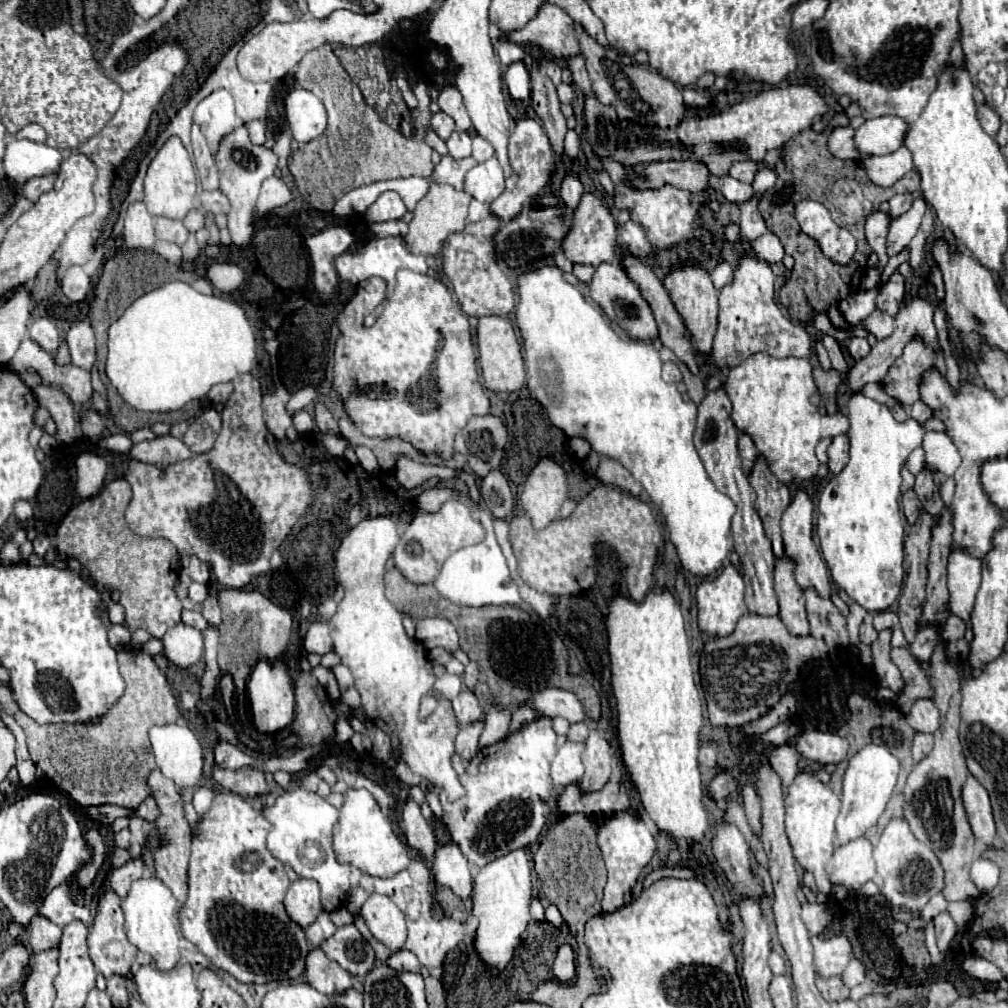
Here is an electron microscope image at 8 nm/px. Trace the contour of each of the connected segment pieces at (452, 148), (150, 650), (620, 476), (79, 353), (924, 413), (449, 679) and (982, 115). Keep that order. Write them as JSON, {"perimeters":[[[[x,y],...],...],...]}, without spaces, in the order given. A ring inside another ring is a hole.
{"perimeters":[[[[454,131],[448,139],[446,139],[446,145],[448,145],[448,153],[454,157],[454,159],[462,159],[462,157],[470,157],[472,153],[472,141],[470,141],[470,135],[468,133],[460,133],[460,131]]],[[[148,639],[144,645],[142,645],[142,653],[144,655],[150,655],[150,657],[156,657],[162,653],[162,641],[160,639]]],[[[600,457],[600,465],[598,465],[596,475],[604,485],[624,489],[624,491],[628,491],[628,493],[632,493],[636,497],[642,491],[642,485],[630,475],[630,471],[626,471],[618,461],[614,461],[610,457]]],[[[78,321],[70,327],[66,335],[66,343],[72,353],[72,363],[82,369],[92,369],[96,361],[96,347],[94,347],[94,331],[88,321]]],[[[916,401],[916,403],[910,407],[910,417],[912,417],[912,419],[916,419],[918,423],[924,423],[926,419],[930,419],[930,417],[932,417],[932,409],[930,409],[926,403]]],[[[446,673],[444,677],[440,677],[440,679],[436,681],[434,689],[436,689],[442,697],[446,697],[446,699],[454,699],[454,697],[460,693],[460,689],[462,689],[462,679],[456,677],[456,675]]],[[[984,103],[984,105],[978,107],[978,121],[980,121],[982,129],[984,129],[988,135],[996,137],[998,127],[1000,127],[1000,117],[998,117],[998,113],[996,113],[990,105]]]]}

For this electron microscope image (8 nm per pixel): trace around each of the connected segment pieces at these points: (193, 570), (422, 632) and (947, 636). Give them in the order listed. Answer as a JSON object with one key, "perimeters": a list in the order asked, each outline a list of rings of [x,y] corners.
{"perimeters":[[[[182,555],[180,565],[182,565],[182,573],[186,573],[192,581],[208,583],[210,567],[206,561],[200,561],[196,555]]],[[[424,617],[416,621],[416,639],[426,647],[444,647],[446,651],[454,653],[458,645],[458,633],[456,627],[442,617]]],[[[950,615],[948,621],[946,621],[946,625],[944,625],[942,639],[944,639],[944,643],[948,643],[948,641],[958,641],[958,639],[964,637],[964,631],[966,631],[964,621],[962,621],[960,617],[956,617],[956,615]]]]}

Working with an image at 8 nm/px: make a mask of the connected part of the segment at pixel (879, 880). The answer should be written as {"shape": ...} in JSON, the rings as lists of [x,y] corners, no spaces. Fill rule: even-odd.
{"shape":[[[896,817],[886,825],[884,833],[880,835],[880,841],[874,847],[874,861],[876,861],[874,883],[880,887],[882,895],[896,907],[918,911],[928,903],[932,895],[944,889],[944,871],[938,863],[938,857],[912,835],[904,819]]]}

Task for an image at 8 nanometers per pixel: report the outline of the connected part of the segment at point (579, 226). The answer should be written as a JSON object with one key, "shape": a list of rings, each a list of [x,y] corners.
{"shape":[[[584,193],[578,209],[574,211],[574,221],[570,225],[570,231],[566,239],[562,241],[564,255],[572,263],[584,263],[584,265],[598,267],[604,261],[616,259],[616,245],[618,245],[618,223],[616,223],[612,209],[606,207],[598,195]]]}

